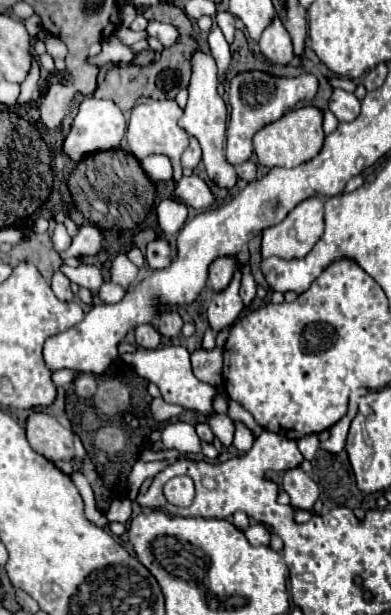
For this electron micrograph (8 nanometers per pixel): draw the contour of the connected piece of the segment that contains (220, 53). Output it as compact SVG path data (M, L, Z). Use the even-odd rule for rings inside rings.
M214 24L214 28L210 30L210 36L208 36L208 44L210 44L210 50L212 50L212 56L218 64L218 72L224 74L224 70L228 68L230 64L230 46L222 34L222 30Z

